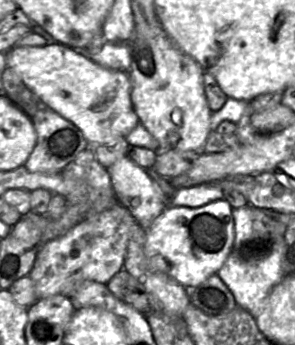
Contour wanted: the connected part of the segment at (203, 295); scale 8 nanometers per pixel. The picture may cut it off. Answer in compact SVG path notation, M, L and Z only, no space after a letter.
M218 273L211 275L197 287L186 289L189 289L190 302L208 315L223 315L237 306L232 292Z

